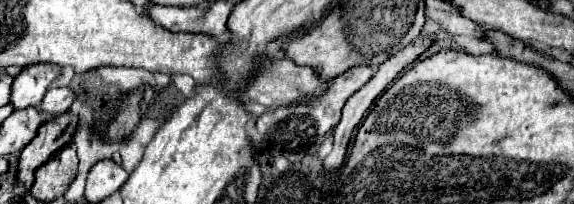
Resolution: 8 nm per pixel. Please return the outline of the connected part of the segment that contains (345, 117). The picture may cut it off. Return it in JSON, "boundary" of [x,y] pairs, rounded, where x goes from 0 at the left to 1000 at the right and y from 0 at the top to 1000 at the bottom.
{"boundary":[[[725,186],[725,196],[721,196],[718,216],[711,216],[697,265],[686,265],[683,284],[676,284],[676,304],[669,304],[669,314],[659,333],[659,353],[638,402],[638,422],[631,422],[620,461],[613,461],[613,471],[606,480],[606,500],[599,510],[599,539],[596,539],[596,578],[592,578],[589,618],[582,627],[582,725],[578,725],[578,745],[575,745],[575,755],[568,765],[568,784],[564,784],[564,833],[568,833],[568,843],[585,843],[585,833],[596,824],[596,804],[603,794],[603,745],[606,745],[606,706],[610,706],[613,647],[617,647],[617,627],[627,608],[634,549],[638,549],[638,539],[645,529],[645,510],[669,451],[669,431],[693,373],[693,353],[697,353],[707,314],[721,304],[728,275],[735,275],[735,265],[749,235],[749,206],[753,206],[753,186]]]}

